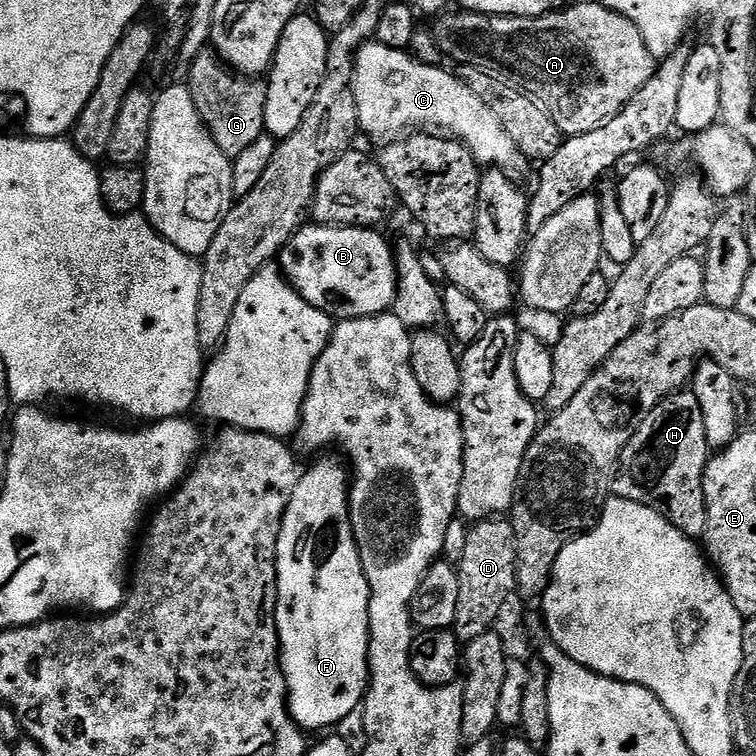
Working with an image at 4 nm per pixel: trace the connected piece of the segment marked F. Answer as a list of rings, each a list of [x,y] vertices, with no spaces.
[[[320,460],[313,466],[309,472],[301,471],[299,473],[296,485],[294,486],[294,494],[290,494],[290,506],[284,515],[282,522],[282,530],[278,534],[278,550],[276,551],[276,629],[280,635],[280,665],[284,668],[284,677],[288,683],[288,707],[292,710],[292,717],[301,729],[308,728],[332,728],[335,729],[342,722],[342,718],[346,718],[346,714],[350,714],[354,709],[361,707],[362,701],[368,691],[370,683],[370,673],[368,671],[368,583],[366,582],[366,574],[362,570],[362,562],[358,554],[358,546],[354,538],[354,530],[352,529],[352,515],[348,509],[348,494],[350,491],[350,472],[343,463],[339,464],[336,460]]]

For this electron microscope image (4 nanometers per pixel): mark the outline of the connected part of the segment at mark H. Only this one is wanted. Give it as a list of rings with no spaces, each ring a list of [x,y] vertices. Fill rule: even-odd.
[[[681,390],[667,396],[654,410],[648,412],[646,419],[638,426],[638,430],[630,438],[630,442],[626,446],[626,450],[622,450],[620,455],[620,466],[616,470],[616,483],[614,492],[619,499],[629,500],[630,502],[638,502],[642,506],[646,506],[650,510],[654,510],[659,516],[665,516],[683,536],[691,536],[693,538],[703,537],[706,530],[706,498],[704,497],[704,471],[710,459],[710,449],[706,442],[706,422],[702,422],[702,406],[698,402],[698,398],[691,390]]]

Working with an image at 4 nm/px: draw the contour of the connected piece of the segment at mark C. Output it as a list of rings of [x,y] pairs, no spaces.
[[[369,42],[356,51],[352,89],[363,135],[388,142],[413,130],[439,130],[466,145],[481,166],[512,170],[516,163],[521,163],[514,138],[502,130],[502,122],[494,118],[494,110],[444,66],[423,64],[405,49]]]

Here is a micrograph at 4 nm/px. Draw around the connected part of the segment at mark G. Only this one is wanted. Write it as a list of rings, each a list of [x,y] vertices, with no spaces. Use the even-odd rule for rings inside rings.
[[[203,54],[194,58],[187,65],[186,83],[190,90],[190,98],[194,98],[194,106],[198,106],[198,114],[207,126],[208,132],[218,142],[218,150],[230,158],[248,149],[258,138],[266,135],[266,94],[268,85],[263,79],[241,76],[232,71],[219,56]]]

